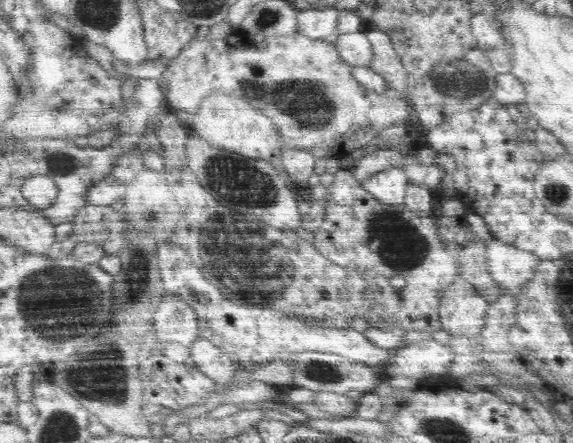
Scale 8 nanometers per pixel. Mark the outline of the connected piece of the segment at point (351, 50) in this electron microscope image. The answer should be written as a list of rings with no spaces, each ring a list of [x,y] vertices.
[[[364,30],[354,33],[338,34],[332,39],[341,60],[352,67],[368,67],[374,58],[374,51]]]

